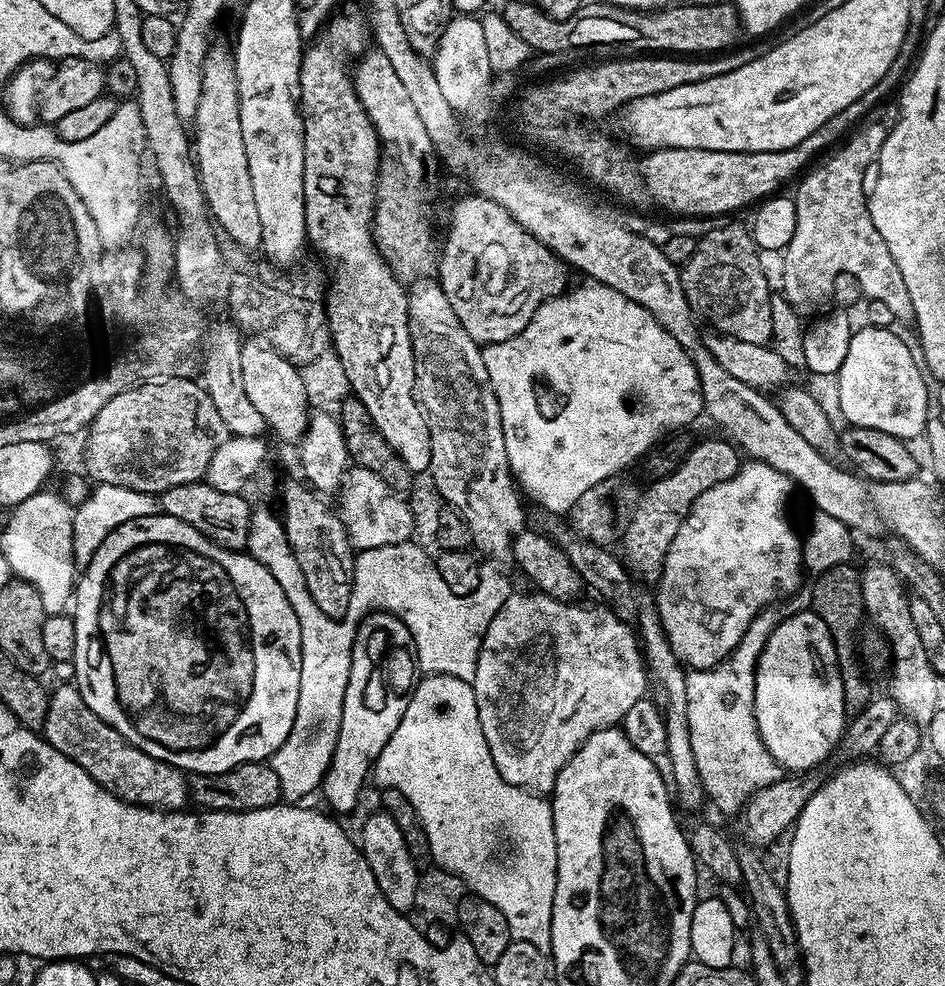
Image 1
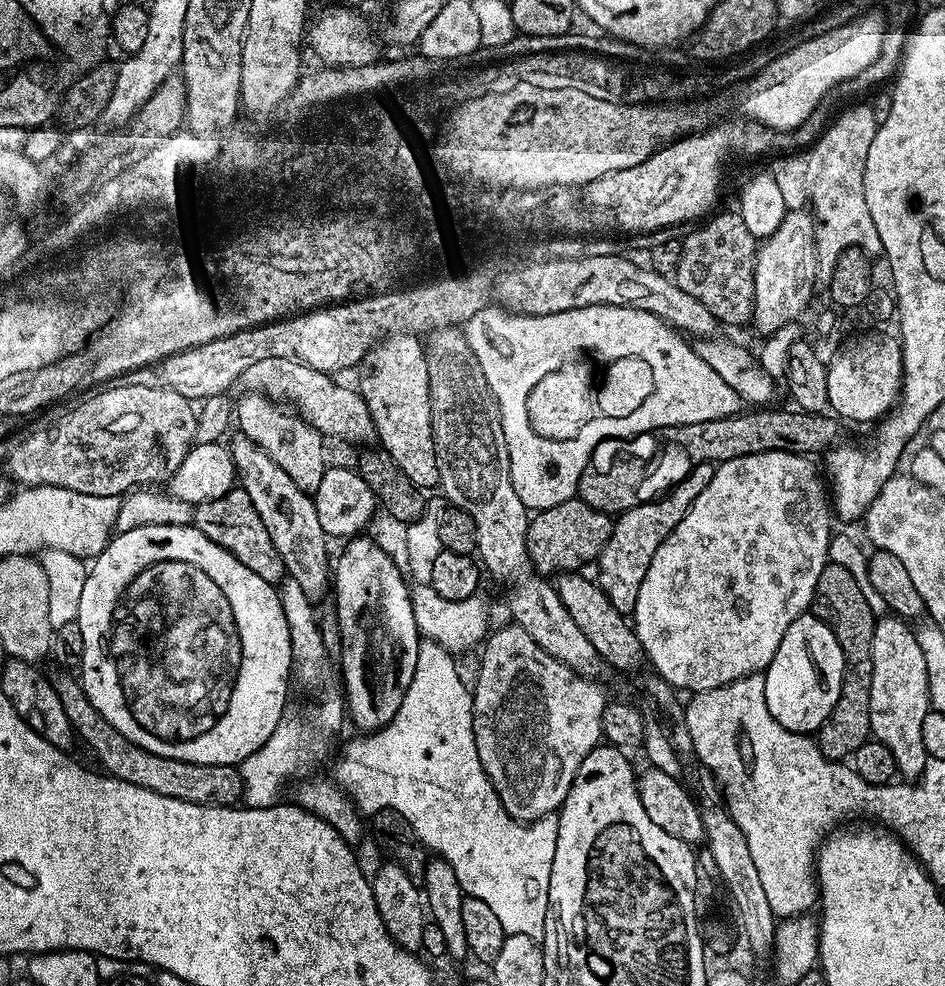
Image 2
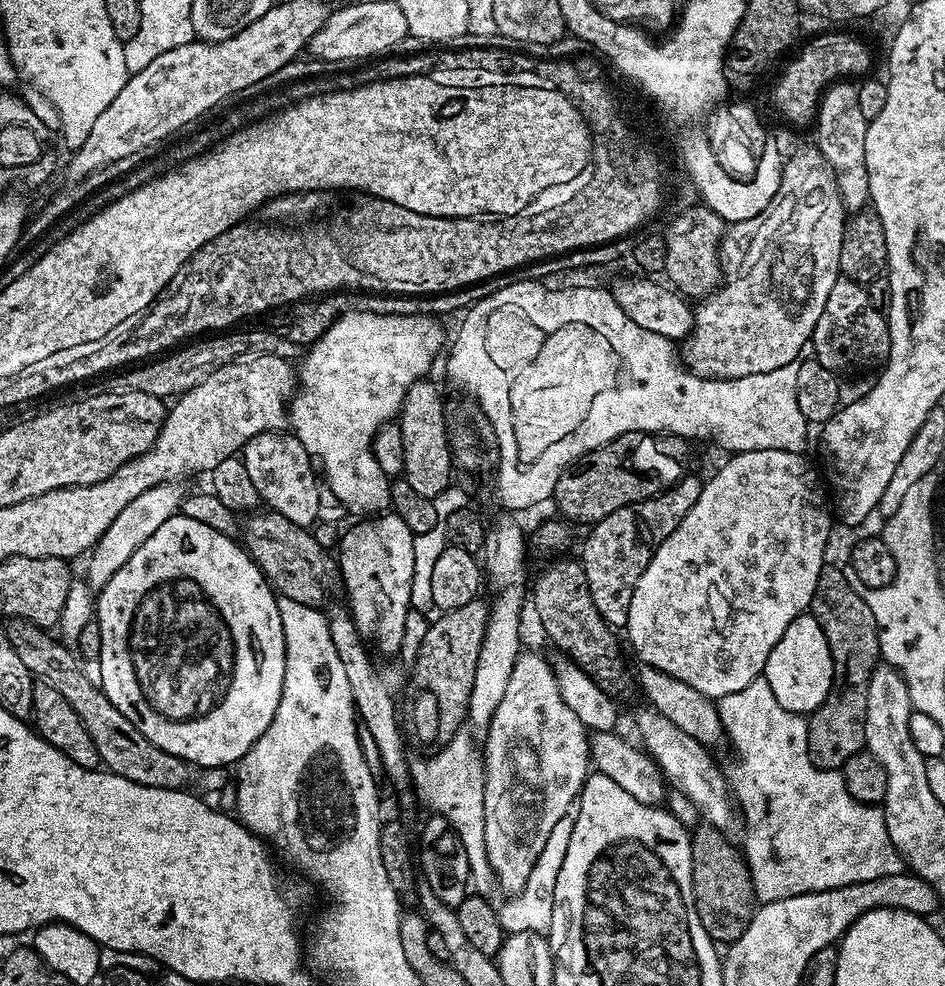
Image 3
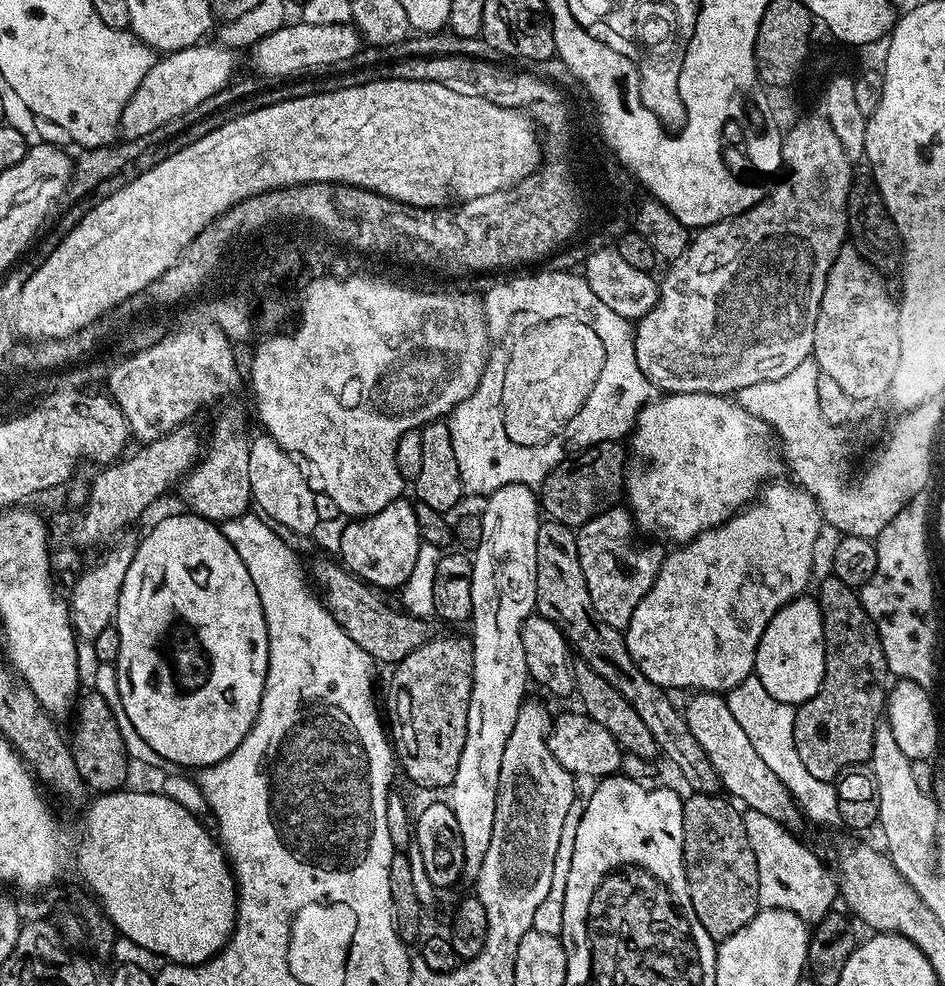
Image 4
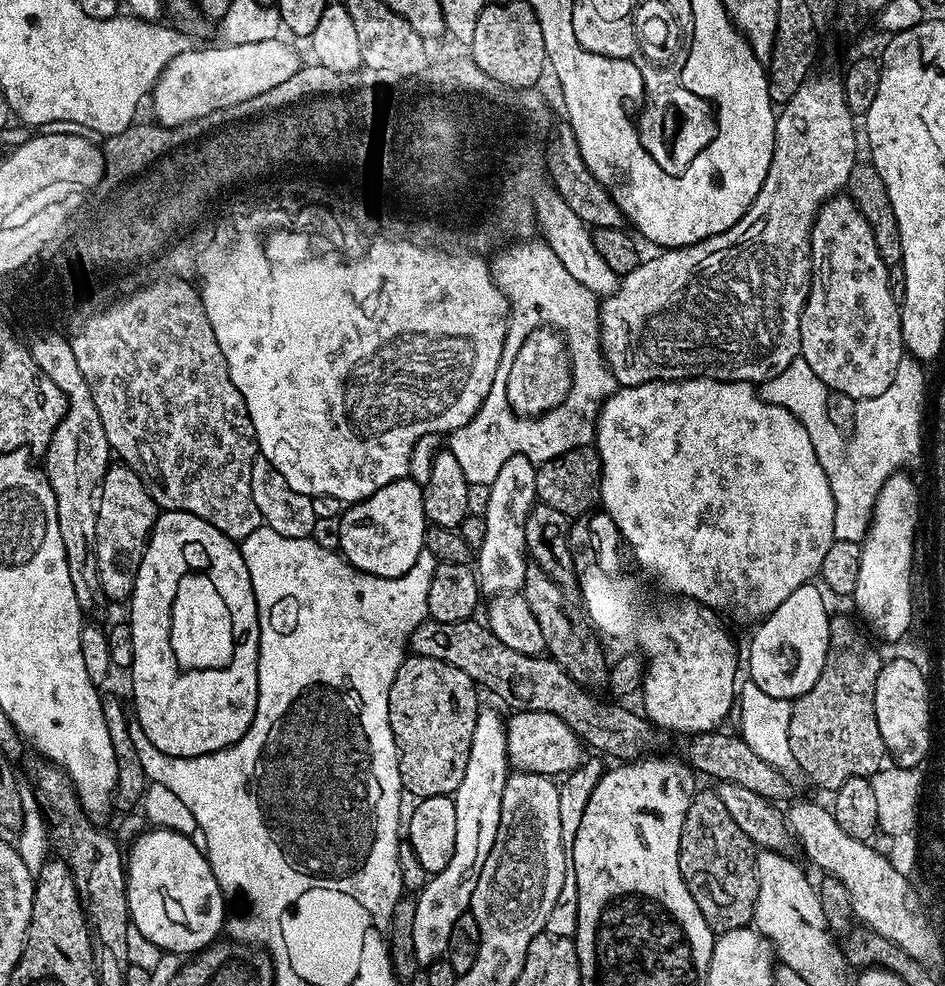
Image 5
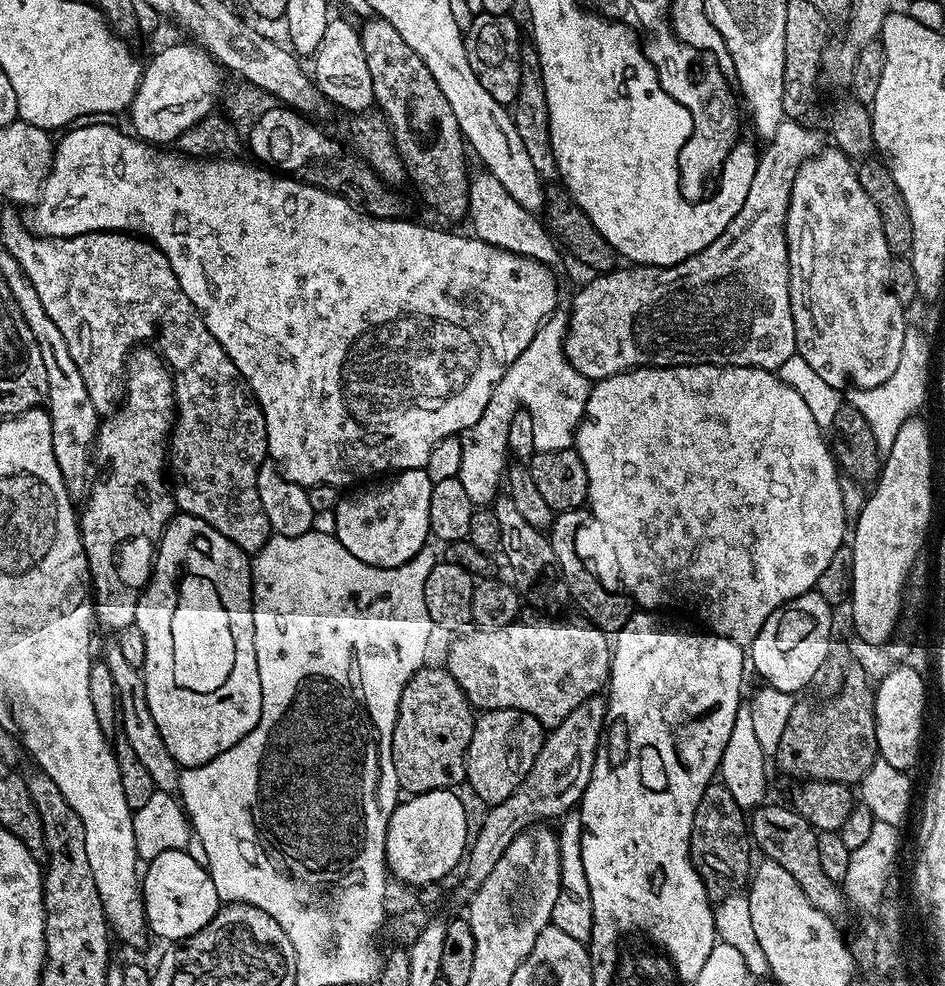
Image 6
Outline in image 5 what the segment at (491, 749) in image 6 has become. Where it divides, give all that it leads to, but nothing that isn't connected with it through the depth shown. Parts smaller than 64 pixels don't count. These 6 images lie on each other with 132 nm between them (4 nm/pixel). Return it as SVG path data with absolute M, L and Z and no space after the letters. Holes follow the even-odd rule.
M546 711L512 712L507 717L508 763L515 771L542 773L553 778L567 775L583 763L583 741L566 722Z

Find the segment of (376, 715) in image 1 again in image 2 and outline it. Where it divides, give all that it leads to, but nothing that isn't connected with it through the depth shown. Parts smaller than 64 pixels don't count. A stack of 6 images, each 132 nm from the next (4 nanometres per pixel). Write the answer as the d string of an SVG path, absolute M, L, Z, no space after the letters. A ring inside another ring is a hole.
M361 534L361 535L359 535L359 536L357 536L357 537L355 537L355 538L352 538L352 539L349 539L349 540L348 540L348 541L347 541L347 543L345 543L345 544L348 544L348 545L346 545L346 546L345 546L345 548L344 548L344 553L342 553L342 554L341 554L341 556L340 556L340 561L338 561L338 562L337 562L337 564L336 564L336 561L335 561L335 564L334 564L334 592L335 592L335 588L336 588L336 605L334 605L334 611L335 611L335 614L336 614L336 624L337 624L337 625L338 625L338 626L339 626L339 627L340 627L340 643L339 643L339 645L338 645L338 653L339 653L339 652L340 652L340 666L339 666L339 664L338 664L338 672L339 672L339 675L340 675L340 676L341 676L341 677L342 677L342 691L343 691L343 698L344 698L344 700L345 700L345 701L346 701L346 712L347 712L347 715L348 715L348 716L349 716L349 717L350 717L350 720L353 720L353 722L354 722L354 723L356 723L356 724L357 724L357 726L358 726L358 727L360 727L360 728L361 728L361 730L362 730L362 731L360 731L360 732L361 732L361 733L364 733L364 734L369 734L369 733L374 733L374 732L376 732L376 731L378 731L378 730L380 730L380 729L382 729L382 728L384 728L384 727L385 727L385 726L386 726L386 725L387 725L387 724L388 724L388 723L390 723L390 722L391 722L391 719L392 719L392 718L394 718L394 716L395 716L395 714L397 714L397 713L398 713L398 708L399 708L399 707L400 707L400 705L401 705L401 704L402 704L402 698L404 698L404 697L405 697L405 695L406 695L406 690L407 690L407 687L408 687L408 686L410 686L410 682L411 682L411 678L412 678L412 677L413 677L413 676L414 676L414 672L415 672L415 666L416 666L416 663L417 663L417 657L418 657L418 648L419 648L419 644L420 644L420 642L421 642L421 639L422 639L422 635L421 635L421 633L420 633L420 628L419 628L419 627L418 627L418 625L417 625L417 624L416 624L416 612L415 612L415 610L414 610L414 609L413 609L413 608L412 608L412 593L411 593L411 591L410 591L410 584L409 584L409 581L408 581L408 580L407 580L407 579L406 579L406 576L405 576L405 573L404 573L404 572L403 572L403 571L402 571L402 568L401 568L401 572L402 572L402 573L400 573L400 568L399 568L399 566L398 566L398 565L396 565L396 564L395 564L395 562L394 562L394 561L392 561L392 556L391 556L391 554L390 554L390 553L388 553L388 552L387 552L387 550L386 550L386 549L384 549L384 548L383 548L383 546L382 546L382 545L380 545L380 544L379 544L379 542L378 542L378 541L376 541L376 540L371 540L371 538L370 538L370 537L368 537L368 534Z

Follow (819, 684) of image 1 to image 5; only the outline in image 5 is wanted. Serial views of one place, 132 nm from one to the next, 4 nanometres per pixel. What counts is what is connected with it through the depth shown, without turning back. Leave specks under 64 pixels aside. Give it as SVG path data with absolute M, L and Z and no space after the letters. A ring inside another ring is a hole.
M815 583L798 586L798 590L778 606L778 610L759 621L760 629L752 636L752 645L748 648L751 683L774 698L793 701L806 694L806 690L818 682L818 674L822 674L828 649L830 611L824 605L825 593L816 587Z

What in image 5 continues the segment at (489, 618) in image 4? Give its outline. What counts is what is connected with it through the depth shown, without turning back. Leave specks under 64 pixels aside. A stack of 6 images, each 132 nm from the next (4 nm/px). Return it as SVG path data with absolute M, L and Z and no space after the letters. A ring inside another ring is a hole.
M511 456L502 462L498 478L487 485L488 501L482 509L486 522L486 539L482 541L474 560L474 571L480 581L480 591L485 597L491 598L505 592L519 593L523 586L524 575L530 563L526 555L526 518L538 503L536 469L537 465L529 462L525 456ZM488 706L481 707L478 722L474 726L474 738L470 742L466 774L462 774L462 786L458 786L454 793L457 834L453 857L445 869L427 877L424 885L428 885L421 890L420 896L415 897L414 954L417 965L427 966L447 953L454 922L458 922L458 918L465 916L471 909L474 886L478 886L478 874L482 874L482 866L486 866L486 854L490 854L490 846L494 846L494 838L498 834L502 790L510 775L507 733L505 717L500 717Z

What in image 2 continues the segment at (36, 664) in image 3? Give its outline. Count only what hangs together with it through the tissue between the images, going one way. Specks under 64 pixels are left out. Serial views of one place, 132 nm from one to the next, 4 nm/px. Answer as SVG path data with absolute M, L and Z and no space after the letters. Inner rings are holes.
M64 674L61 680L55 681L62 710L66 710L66 718L72 723L72 731L77 737L83 743L85 740L100 755L99 767L107 775L115 776L122 782L130 782L130 786L142 786L142 790L154 790L154 794L162 794L166 798L182 798L182 802L194 802L202 806L219 808L231 808L241 803L243 780L239 776L237 765L182 762L178 758L166 758L145 748L137 748L121 732L114 730L110 722L102 719L98 710L94 710L79 679L72 677L71 680L68 676L71 675Z

